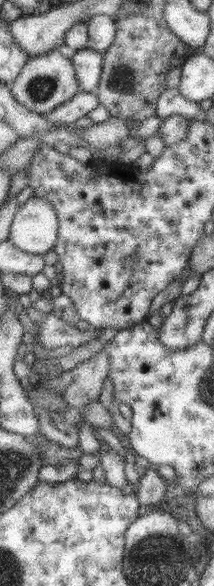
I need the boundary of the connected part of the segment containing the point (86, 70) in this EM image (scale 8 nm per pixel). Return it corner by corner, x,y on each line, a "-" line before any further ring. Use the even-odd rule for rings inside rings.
87,48
77,51
73,56
73,62
81,89
87,92
97,92
103,77
104,54

